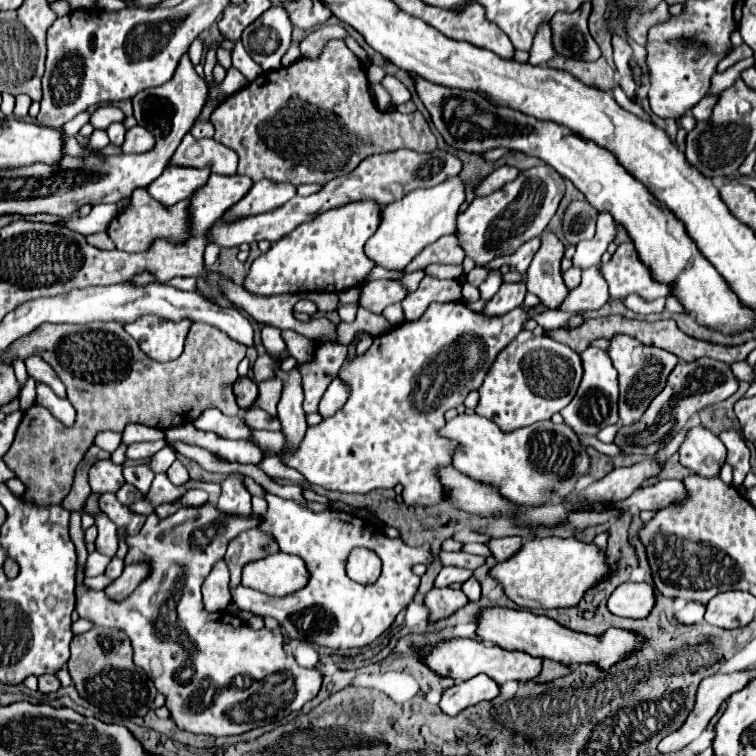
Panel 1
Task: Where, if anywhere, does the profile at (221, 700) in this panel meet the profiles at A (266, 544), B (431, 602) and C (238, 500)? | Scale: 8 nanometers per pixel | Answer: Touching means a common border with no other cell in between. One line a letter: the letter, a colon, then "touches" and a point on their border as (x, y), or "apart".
A: touches (233, 538)
B: apart
C: touches (230, 514)

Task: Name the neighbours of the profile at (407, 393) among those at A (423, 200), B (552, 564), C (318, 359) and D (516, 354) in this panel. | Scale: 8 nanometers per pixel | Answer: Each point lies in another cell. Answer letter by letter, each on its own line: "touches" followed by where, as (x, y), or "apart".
A: apart
B: apart
C: touches (341, 367)
D: touches (497, 357)

